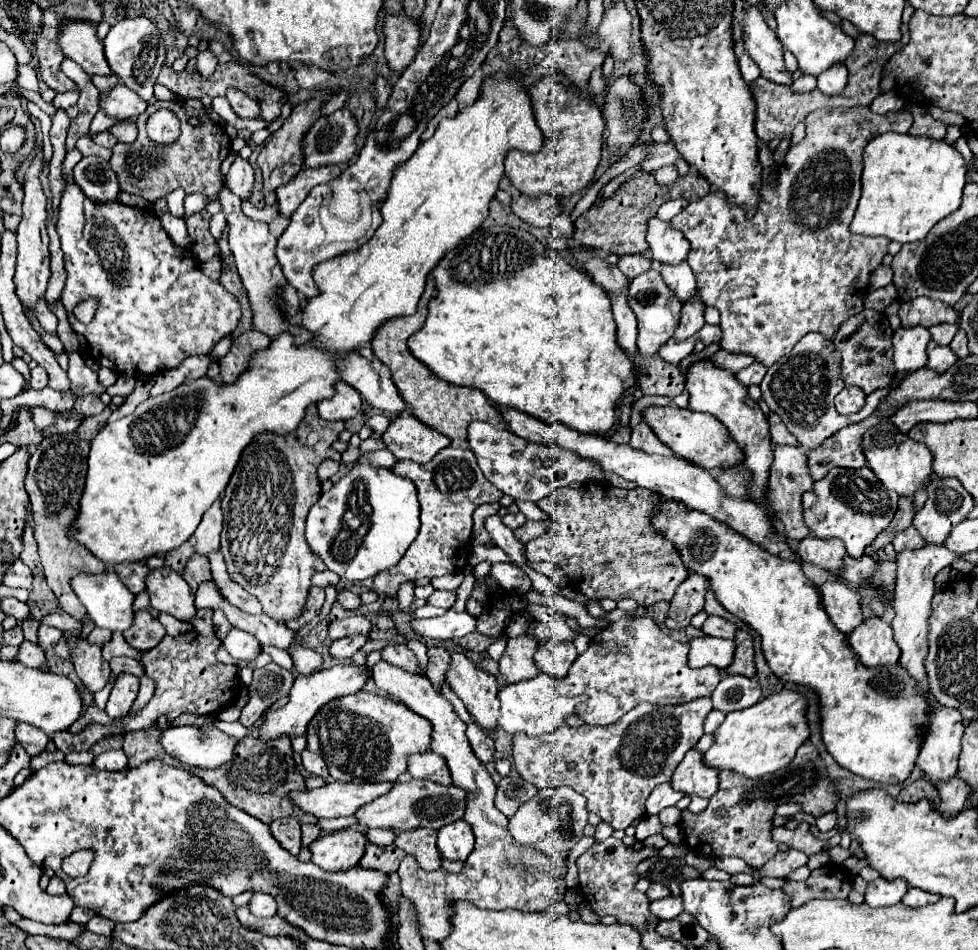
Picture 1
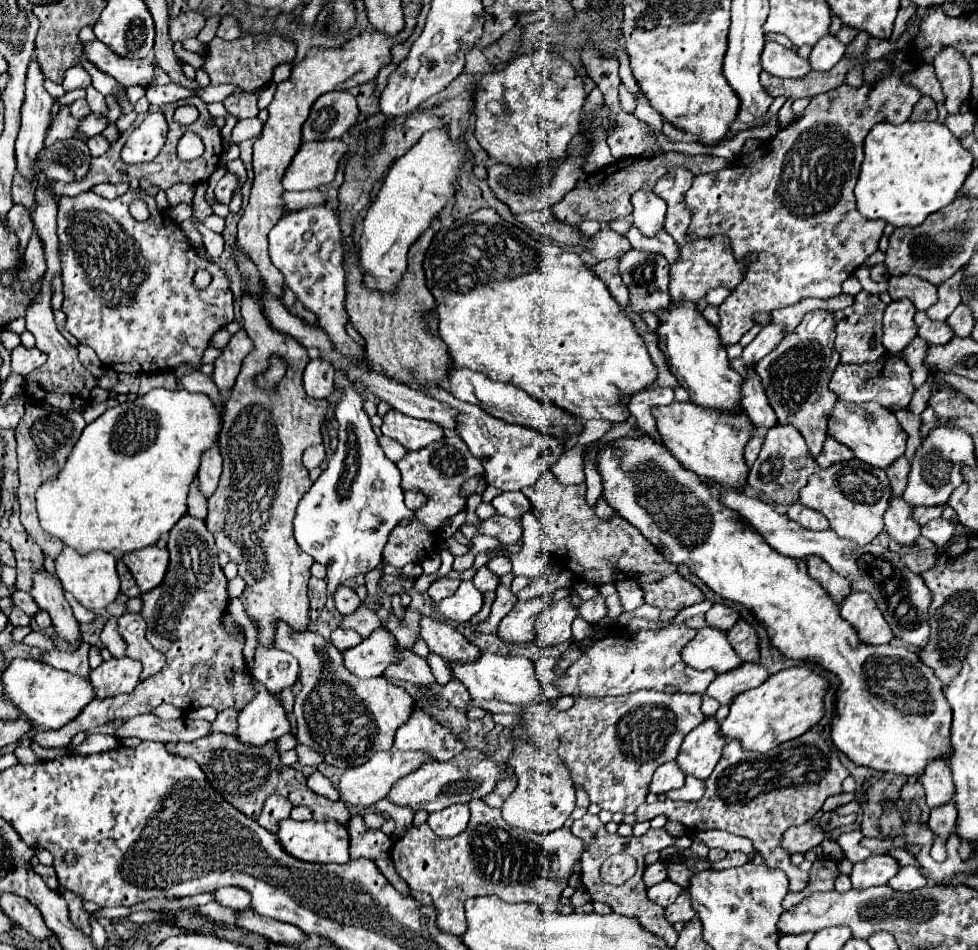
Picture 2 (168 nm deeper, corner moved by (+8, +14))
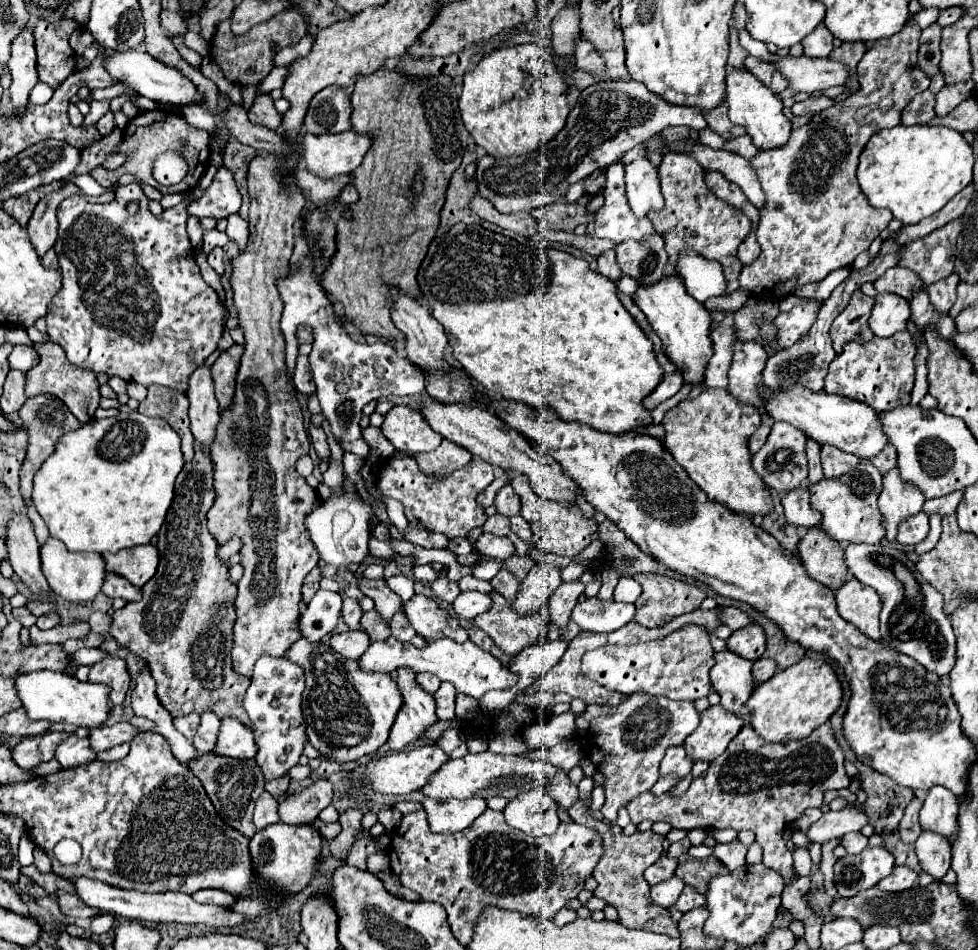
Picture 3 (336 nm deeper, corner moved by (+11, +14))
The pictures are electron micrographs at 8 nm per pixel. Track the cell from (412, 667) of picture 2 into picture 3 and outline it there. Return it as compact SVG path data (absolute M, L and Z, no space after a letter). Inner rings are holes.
M418 674L418 684L426 690L426 692L430 692L430 694L434 694L436 690L438 690L438 686L440 686L440 680L436 678L436 676L432 676L432 674Z

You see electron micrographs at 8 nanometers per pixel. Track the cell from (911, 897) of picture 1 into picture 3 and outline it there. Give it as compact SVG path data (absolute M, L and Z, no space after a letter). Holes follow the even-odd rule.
M894 866L892 874L882 878L878 888L886 890L886 892L902 892L902 890L912 888L916 878L918 878L918 874L912 868L908 868L908 866Z

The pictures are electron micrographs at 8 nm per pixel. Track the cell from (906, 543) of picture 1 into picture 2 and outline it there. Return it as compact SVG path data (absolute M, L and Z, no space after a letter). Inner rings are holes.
M915 506L913 508L913 520L919 524L919 526L925 526L929 520L933 518L939 518L943 512L941 506L935 506L935 508L927 508L927 506Z

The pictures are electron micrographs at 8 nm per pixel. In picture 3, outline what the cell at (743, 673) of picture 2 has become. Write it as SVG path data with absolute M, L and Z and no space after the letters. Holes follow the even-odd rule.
M762 656L760 660L754 662L752 674L758 682L766 682L776 674L776 662L772 662L772 658L768 658L768 656Z

